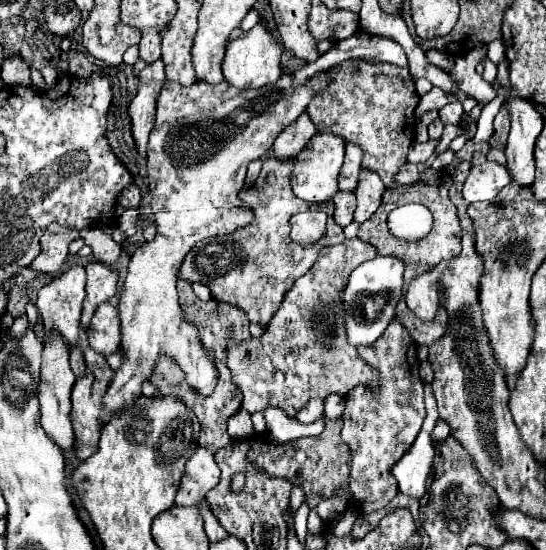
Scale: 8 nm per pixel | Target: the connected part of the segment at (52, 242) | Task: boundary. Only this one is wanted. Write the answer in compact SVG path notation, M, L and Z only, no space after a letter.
M50 223L46 233L40 241L40 255L30 265L38 273L56 273L60 271L66 255L68 255L68 243L78 237L76 229L66 229L58 223Z

